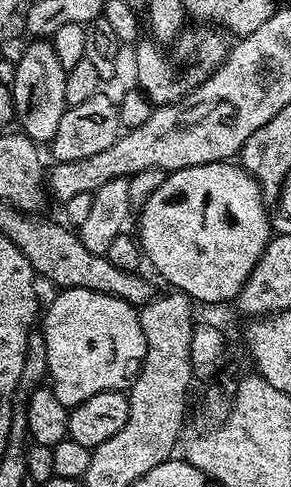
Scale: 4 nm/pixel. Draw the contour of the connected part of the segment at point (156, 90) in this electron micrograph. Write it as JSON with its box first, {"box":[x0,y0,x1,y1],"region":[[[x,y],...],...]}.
{"box":[135,30,230,106],"region":[[[220,30],[208,31],[212,32],[196,32],[193,36],[181,34],[167,49],[168,56],[164,56],[165,51],[161,45],[151,38],[141,39],[135,45],[136,78],[140,82],[138,88],[148,97],[152,106],[173,104],[182,97],[190,95],[195,88],[202,86],[202,82],[206,82],[206,78],[210,78],[227,58],[230,47],[229,37]]]}

